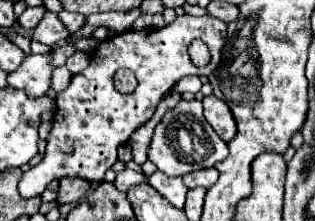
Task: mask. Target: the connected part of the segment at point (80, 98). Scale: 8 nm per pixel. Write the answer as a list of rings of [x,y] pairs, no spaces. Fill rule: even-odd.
[[[178,16],[172,24],[164,26],[164,28],[146,28],[146,30],[140,30],[140,32],[124,32],[124,34],[116,34],[114,38],[108,38],[104,42],[100,42],[96,46],[96,50],[92,52],[92,60],[90,60],[90,66],[86,70],[82,70],[80,74],[72,76],[72,82],[66,90],[62,90],[58,96],[56,96],[56,114],[54,114],[54,126],[48,134],[48,146],[46,146],[46,154],[44,154],[44,160],[38,164],[38,166],[32,166],[28,172],[24,172],[20,184],[18,184],[18,192],[22,198],[34,198],[34,196],[40,196],[46,186],[52,182],[52,180],[60,180],[60,178],[66,178],[66,176],[76,176],[76,178],[84,178],[88,182],[102,182],[104,180],[104,174],[106,170],[110,170],[116,162],[116,150],[120,144],[128,142],[130,134],[140,128],[142,124],[146,124],[158,102],[162,100],[162,96],[166,94],[166,90],[170,90],[180,78],[184,76],[190,76],[190,74],[210,74],[218,62],[220,62],[220,54],[222,54],[222,48],[224,48],[224,42],[226,42],[226,24],[218,18],[212,18],[212,16],[202,16],[202,18],[194,18],[194,16]],[[194,38],[200,38],[208,44],[208,50],[210,50],[210,64],[206,68],[196,68],[188,56],[188,46]],[[118,68],[130,68],[136,78],[138,78],[138,88],[134,94],[120,94],[116,88],[114,88],[114,72]]]

